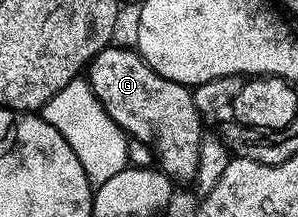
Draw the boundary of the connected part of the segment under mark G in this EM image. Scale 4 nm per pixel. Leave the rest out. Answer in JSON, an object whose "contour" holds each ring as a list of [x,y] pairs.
{"contour":[[[113,48],[102,49],[89,62],[87,80],[91,91],[95,91],[107,115],[124,133],[149,146],[154,162],[170,181],[192,182],[199,167],[203,114],[195,107],[190,86],[159,75],[132,48]]]}

